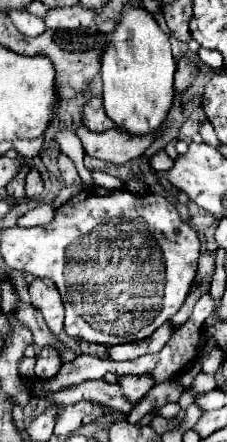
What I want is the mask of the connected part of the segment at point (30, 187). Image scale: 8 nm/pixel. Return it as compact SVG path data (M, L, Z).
M33 168L26 176L25 193L28 197L34 198L40 196L44 190L44 184L41 182L39 172Z

